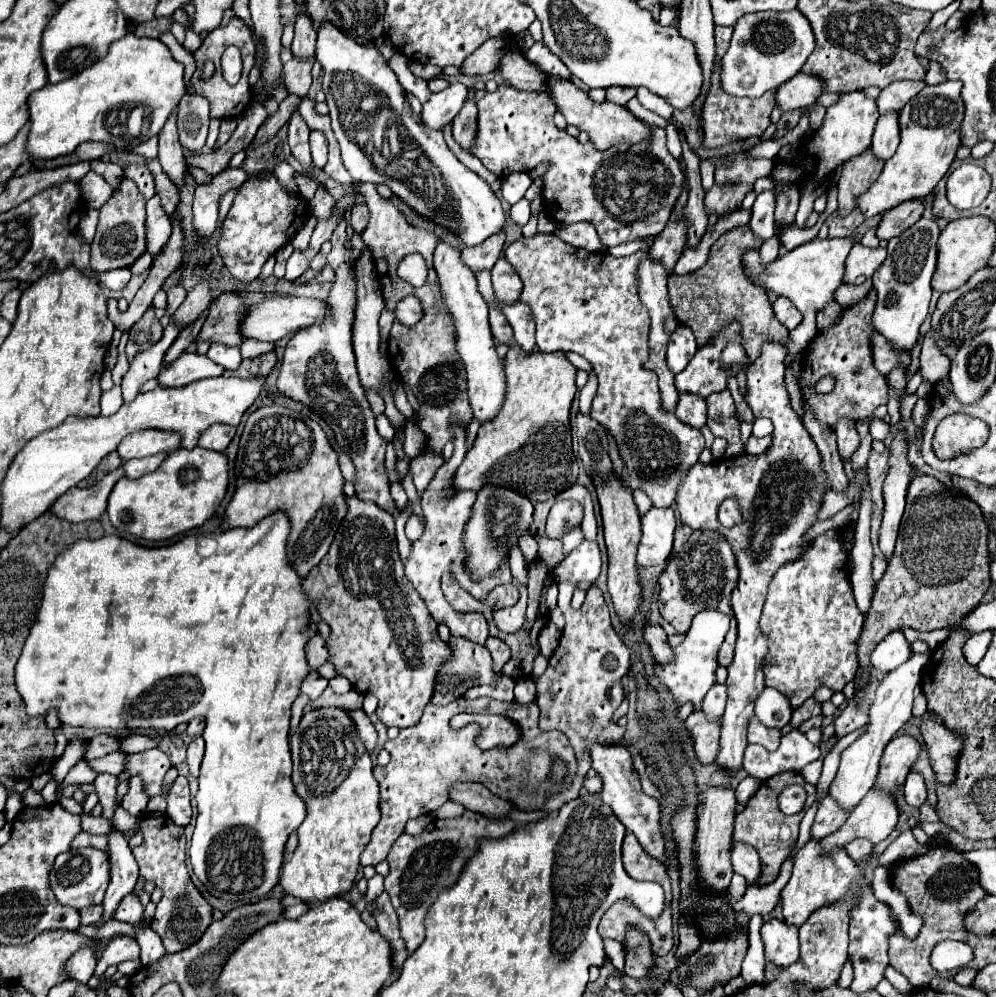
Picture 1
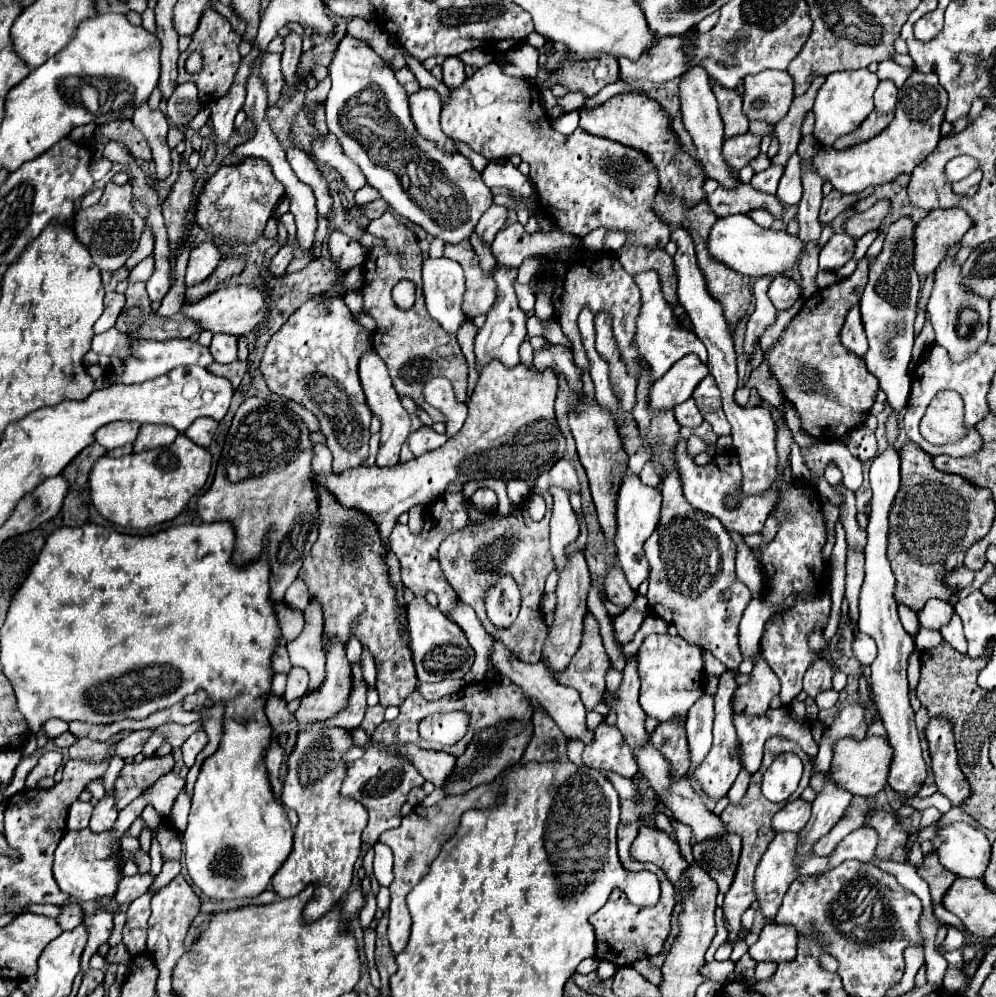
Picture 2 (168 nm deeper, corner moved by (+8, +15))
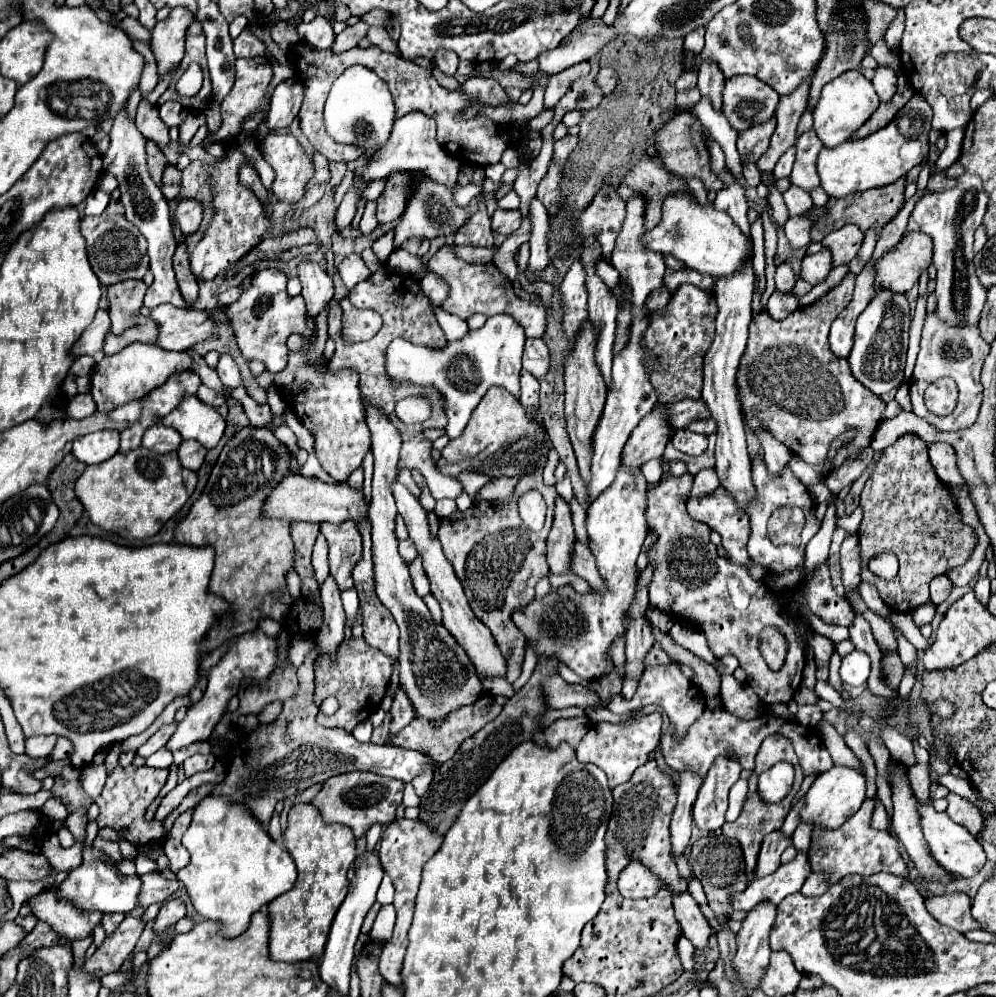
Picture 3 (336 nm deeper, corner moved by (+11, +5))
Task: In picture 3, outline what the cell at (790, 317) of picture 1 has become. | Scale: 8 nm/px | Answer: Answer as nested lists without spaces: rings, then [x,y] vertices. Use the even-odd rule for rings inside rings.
[[[774,291],[768,299],[768,305],[766,305],[766,311],[774,319],[786,319],[796,309],[798,309],[798,301],[792,295],[786,295],[786,293],[780,293],[780,291]]]

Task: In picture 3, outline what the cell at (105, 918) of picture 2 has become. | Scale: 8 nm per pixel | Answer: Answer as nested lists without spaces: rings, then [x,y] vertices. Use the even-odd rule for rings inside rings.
[[[46,889],[38,893],[36,897],[30,899],[32,913],[40,919],[46,921],[58,931],[60,935],[68,937],[70,941],[74,939],[86,939],[94,933],[96,925],[102,923],[102,913],[100,911],[78,911],[70,903],[58,901],[54,889]]]

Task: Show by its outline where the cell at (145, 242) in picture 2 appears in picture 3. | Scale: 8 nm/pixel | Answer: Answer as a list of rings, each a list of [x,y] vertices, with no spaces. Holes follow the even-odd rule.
[[[126,279],[108,287],[112,333],[122,333],[134,325],[144,305],[144,293],[146,285],[136,279]]]

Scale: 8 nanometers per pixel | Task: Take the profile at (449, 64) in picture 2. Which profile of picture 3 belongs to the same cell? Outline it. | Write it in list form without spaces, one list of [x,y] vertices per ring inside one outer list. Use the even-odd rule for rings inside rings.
[[[438,51],[436,53],[436,65],[440,67],[442,73],[446,73],[448,77],[454,77],[456,69],[458,69],[458,57],[452,51]]]

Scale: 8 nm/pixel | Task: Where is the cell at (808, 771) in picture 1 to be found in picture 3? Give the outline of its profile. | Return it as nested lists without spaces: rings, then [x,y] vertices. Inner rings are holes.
[[[866,799],[862,807],[842,823],[842,827],[834,831],[825,830],[815,825],[812,831],[812,871],[828,871],[830,873],[830,883],[836,883],[840,877],[848,873],[858,873],[858,875],[874,875],[880,871],[908,877],[908,867],[906,861],[902,859],[900,853],[900,843],[890,831],[878,831],[870,827],[870,819],[874,813],[874,799]]]

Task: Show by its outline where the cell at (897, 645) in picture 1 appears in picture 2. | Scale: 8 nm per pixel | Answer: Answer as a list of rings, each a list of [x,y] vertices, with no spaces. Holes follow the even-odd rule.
[[[857,633],[855,635],[855,641],[853,641],[853,657],[863,667],[871,665],[873,659],[877,657],[877,645],[875,645],[875,641],[869,635]]]

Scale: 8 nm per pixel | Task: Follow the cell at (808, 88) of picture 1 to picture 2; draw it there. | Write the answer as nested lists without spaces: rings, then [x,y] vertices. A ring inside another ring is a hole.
[[[761,71],[757,75],[747,75],[743,77],[743,113],[749,121],[767,121],[771,125],[775,125],[777,121],[781,121],[781,117],[785,117],[785,113],[789,111],[789,105],[793,101],[793,81],[789,77],[789,73],[785,71]]]

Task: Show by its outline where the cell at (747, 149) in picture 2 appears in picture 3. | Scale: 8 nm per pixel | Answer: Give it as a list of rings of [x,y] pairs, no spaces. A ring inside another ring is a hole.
[[[770,119],[758,127],[750,127],[742,133],[738,133],[738,153],[740,153],[740,161],[750,163],[750,161],[758,161],[760,155],[768,149],[770,145],[770,137],[774,133],[776,127],[776,119]]]

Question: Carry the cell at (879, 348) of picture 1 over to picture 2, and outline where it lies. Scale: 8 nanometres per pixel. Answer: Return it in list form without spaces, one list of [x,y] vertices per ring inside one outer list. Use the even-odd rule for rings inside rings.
[[[853,305],[845,317],[845,323],[843,323],[843,329],[841,329],[841,343],[857,353],[859,357],[865,355],[865,349],[867,349],[867,339],[865,339],[865,331],[863,331],[863,323],[861,323],[861,317],[859,317],[859,305]]]

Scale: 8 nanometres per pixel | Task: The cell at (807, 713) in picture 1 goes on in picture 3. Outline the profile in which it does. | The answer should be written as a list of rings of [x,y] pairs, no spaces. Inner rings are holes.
[[[814,635],[810,641],[810,647],[814,649],[814,661],[816,661],[816,679],[828,681],[828,661],[834,651],[834,643],[828,637]]]

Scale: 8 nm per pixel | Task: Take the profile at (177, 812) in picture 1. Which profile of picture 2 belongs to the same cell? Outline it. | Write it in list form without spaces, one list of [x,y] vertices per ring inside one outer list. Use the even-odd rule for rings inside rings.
[[[179,793],[173,809],[171,809],[171,815],[175,819],[175,829],[185,829],[187,827],[187,815],[189,815],[189,797],[183,793]]]

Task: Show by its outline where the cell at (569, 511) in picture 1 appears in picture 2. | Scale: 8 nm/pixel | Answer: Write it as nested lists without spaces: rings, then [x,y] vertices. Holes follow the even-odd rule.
[[[543,493],[543,497],[547,501],[547,513],[543,521],[533,521],[529,517],[529,495],[527,501],[521,507],[515,507],[509,517],[491,513],[489,521],[477,521],[467,525],[465,529],[451,533],[439,547],[441,571],[445,573],[449,585],[455,589],[459,601],[471,605],[487,633],[501,639],[501,643],[505,643],[525,663],[541,661],[541,641],[545,641],[545,619],[539,611],[539,601],[545,591],[545,579],[555,567],[549,549],[549,519],[553,499],[549,497],[549,493]],[[499,575],[511,575],[521,589],[521,613],[515,619],[515,623],[507,629],[495,627],[485,613],[485,593],[499,581]]]

